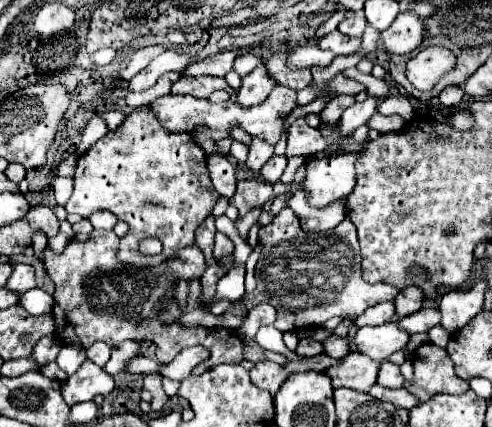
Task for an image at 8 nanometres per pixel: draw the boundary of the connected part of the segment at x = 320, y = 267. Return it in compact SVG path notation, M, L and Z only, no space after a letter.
M283 208L273 224L265 226L259 230L259 242L263 244L263 252L261 252L261 262L257 262L255 268L255 278L257 278L257 288L251 293L244 295L244 304L248 311L259 304L271 304L277 310L277 320L275 320L275 328L281 332L287 330L311 330L311 328L319 328L323 322L327 322L333 316L359 316L363 314L367 308L385 302L385 300L395 300L397 296L397 288L391 284L367 284L361 278L361 264L359 264L359 240L357 240L357 228L353 226L353 222L347 218L347 228L345 226L337 226L335 230L335 244L321 244L321 242L313 242L301 228L301 220L297 218L297 214L291 208Z

